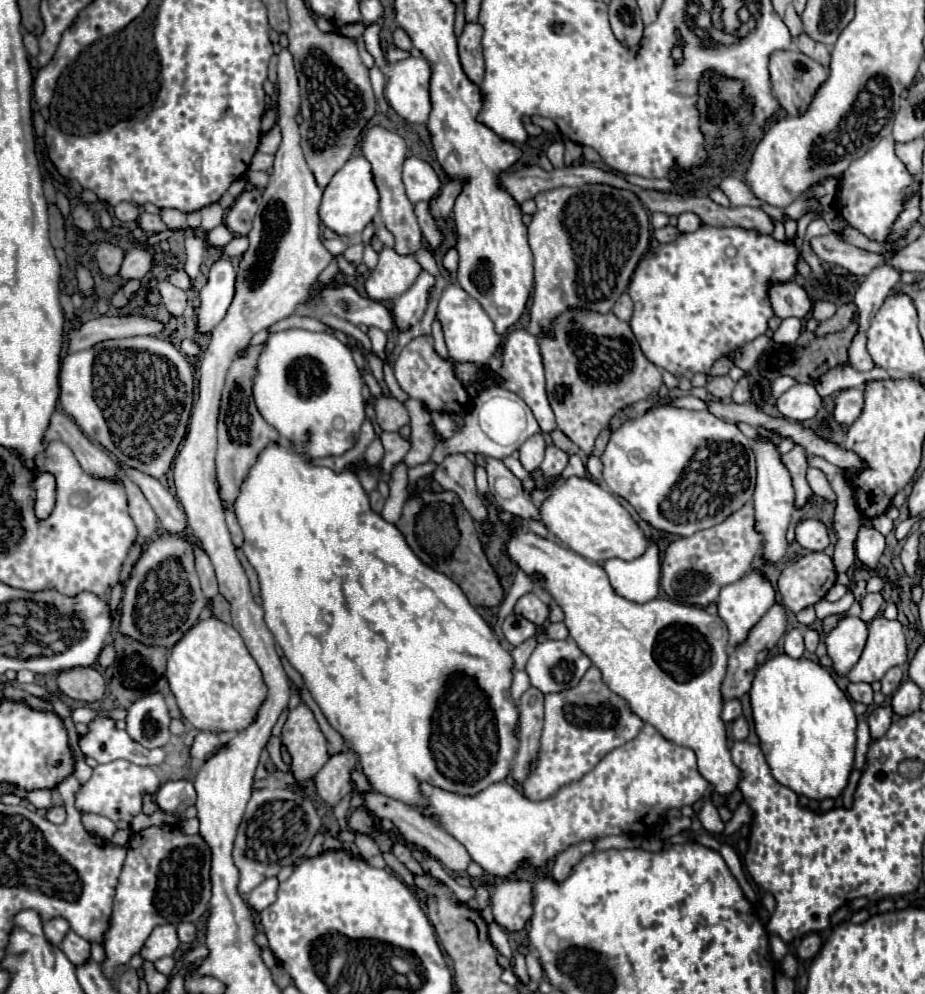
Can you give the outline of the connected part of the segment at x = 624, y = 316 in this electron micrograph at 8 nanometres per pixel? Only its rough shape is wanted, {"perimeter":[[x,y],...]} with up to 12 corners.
{"perimeter":[[627,292],[615,302],[613,314],[629,320],[633,314],[633,302]]}

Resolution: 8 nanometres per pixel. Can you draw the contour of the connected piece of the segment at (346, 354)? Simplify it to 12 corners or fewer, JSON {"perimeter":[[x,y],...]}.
{"perimeter":[[273,332],[253,396],[297,452],[341,456],[363,380],[323,332]]}

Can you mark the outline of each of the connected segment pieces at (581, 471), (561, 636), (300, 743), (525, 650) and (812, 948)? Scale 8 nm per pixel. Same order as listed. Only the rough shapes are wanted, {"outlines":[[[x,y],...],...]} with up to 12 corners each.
{"outlines":[[[577,454],[569,456],[561,480],[585,476],[585,464]],[[563,622],[549,624],[545,636],[549,640],[565,640],[569,630]],[[311,708],[289,712],[281,740],[299,782],[329,760],[329,742]],[[535,638],[511,650],[513,672],[523,670],[535,650]],[[807,934],[797,948],[801,960],[809,960],[819,952],[819,934]]]}

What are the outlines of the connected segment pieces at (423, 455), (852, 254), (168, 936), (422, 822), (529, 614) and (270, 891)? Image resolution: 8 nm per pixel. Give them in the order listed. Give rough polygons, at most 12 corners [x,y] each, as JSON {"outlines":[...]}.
{"outlines":[[[409,400],[411,450],[405,466],[429,460],[435,430],[423,402]],[[835,234],[811,240],[823,262],[867,276],[881,254],[845,244]],[[173,924],[157,926],[141,948],[141,956],[155,962],[173,956],[179,946]],[[363,794],[365,808],[445,868],[471,856],[435,820],[395,798]],[[533,592],[519,598],[515,612],[543,626],[549,606]],[[267,878],[245,898],[257,912],[275,902],[277,878]]]}

